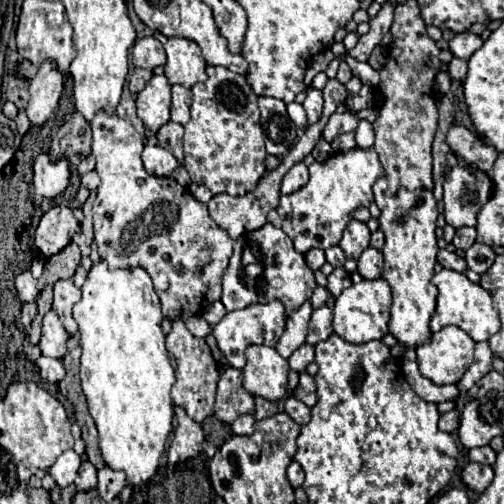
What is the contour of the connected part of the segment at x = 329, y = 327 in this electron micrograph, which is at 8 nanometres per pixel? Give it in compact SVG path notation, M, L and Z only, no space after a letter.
M323 306L319 310L313 310L309 320L309 332L307 332L307 344L315 346L317 342L327 340L333 334L333 312L331 308Z

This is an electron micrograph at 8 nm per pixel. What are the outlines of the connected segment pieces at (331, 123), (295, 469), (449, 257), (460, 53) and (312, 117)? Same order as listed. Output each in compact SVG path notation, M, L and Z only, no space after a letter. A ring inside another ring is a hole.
M349 110L347 112L341 112L341 114L335 112L327 120L327 126L323 130L323 138L331 142L335 136L339 136L343 132L353 132L357 128L357 124L359 124L359 118L357 118L355 112L349 112Z
M291 462L289 468L287 468L287 476L289 476L289 482L293 488L299 488L303 484L303 468L299 462Z
M441 248L437 252L437 262L443 266L443 268L451 268L451 270L457 270L457 272L465 272L467 264L463 258L459 258L455 252L449 252L445 248Z
M473 32L455 34L453 40L449 42L449 50L453 52L453 56L461 58L461 60L469 60L473 56L473 52L479 50L481 46L483 46L483 40Z
M309 86L307 88L307 98L303 102L303 108L307 112L309 124L315 124L321 118L321 112L323 112L323 94L321 94L321 90Z

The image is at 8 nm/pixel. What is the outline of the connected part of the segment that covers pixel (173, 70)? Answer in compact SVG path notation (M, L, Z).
M169 38L165 44L167 64L165 76L171 84L181 84L191 88L197 82L207 80L205 60L201 56L201 48L187 38Z

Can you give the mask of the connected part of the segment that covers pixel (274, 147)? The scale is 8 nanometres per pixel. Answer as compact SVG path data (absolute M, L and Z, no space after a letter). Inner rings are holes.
M263 96L257 100L257 106L261 110L261 126L265 132L267 152L277 158L285 156L285 152L289 152L297 140L297 128L287 116L285 104L277 98Z

